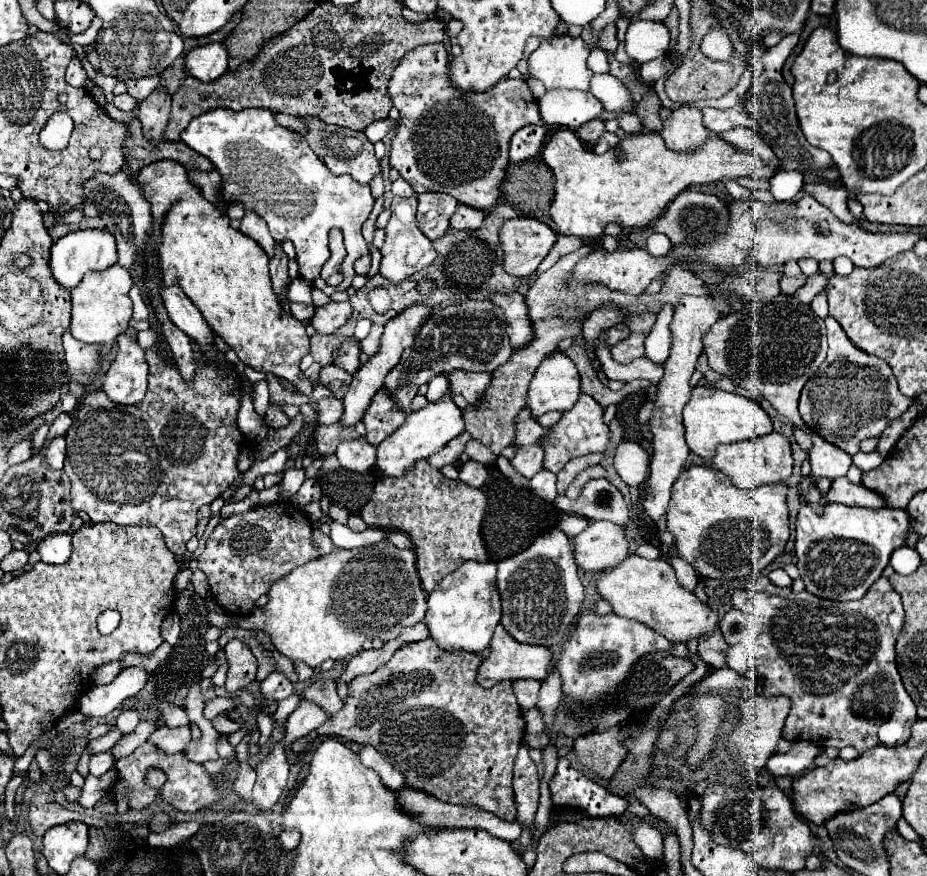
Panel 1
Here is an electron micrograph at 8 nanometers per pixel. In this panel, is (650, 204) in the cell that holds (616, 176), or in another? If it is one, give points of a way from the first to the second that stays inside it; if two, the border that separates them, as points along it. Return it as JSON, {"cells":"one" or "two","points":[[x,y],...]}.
{"cells":"one","points":[[631,189]]}

